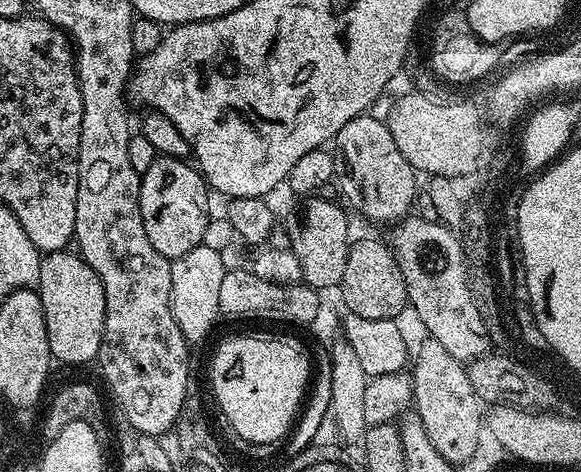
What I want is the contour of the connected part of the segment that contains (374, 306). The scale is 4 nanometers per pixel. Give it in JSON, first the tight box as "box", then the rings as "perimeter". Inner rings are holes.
{"box":[339,238,409,320],"perimeter":[[[365,238],[362,242],[354,241],[349,247],[347,264],[339,285],[341,298],[345,301],[345,310],[367,320],[400,319],[400,314],[407,310],[409,297],[399,264],[395,264],[393,251],[384,241],[376,242]]]}

